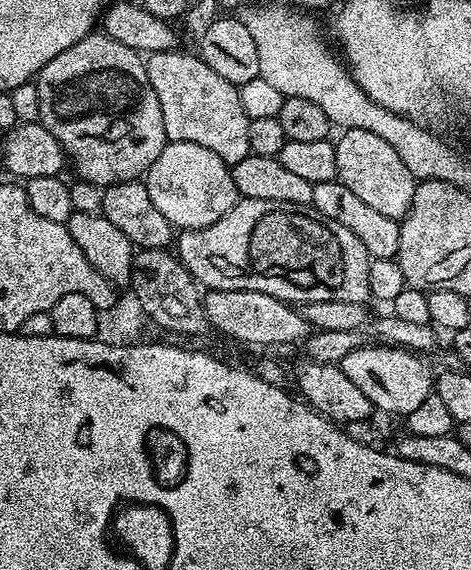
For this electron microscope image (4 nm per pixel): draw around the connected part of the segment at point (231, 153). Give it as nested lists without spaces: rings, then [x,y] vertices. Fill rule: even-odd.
[[[179,48],[161,53],[147,54],[144,66],[146,75],[150,75],[150,87],[154,87],[154,95],[158,95],[158,104],[162,106],[162,124],[166,126],[169,141],[182,143],[198,143],[198,147],[206,147],[206,151],[214,151],[218,159],[222,159],[230,167],[250,156],[250,127],[246,111],[242,111],[240,90],[231,85],[218,71],[213,71],[195,52],[180,53]]]

